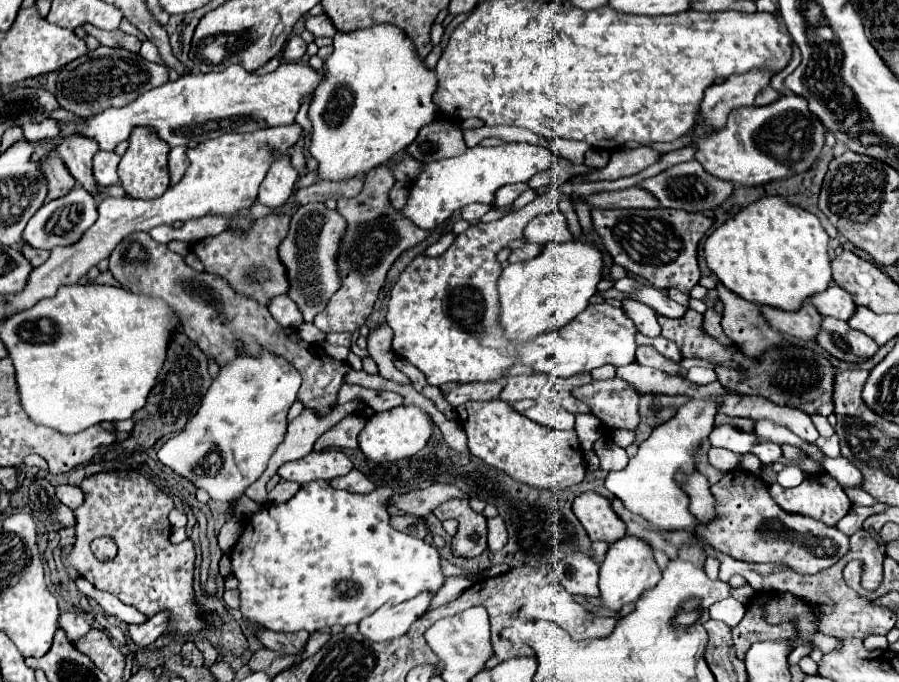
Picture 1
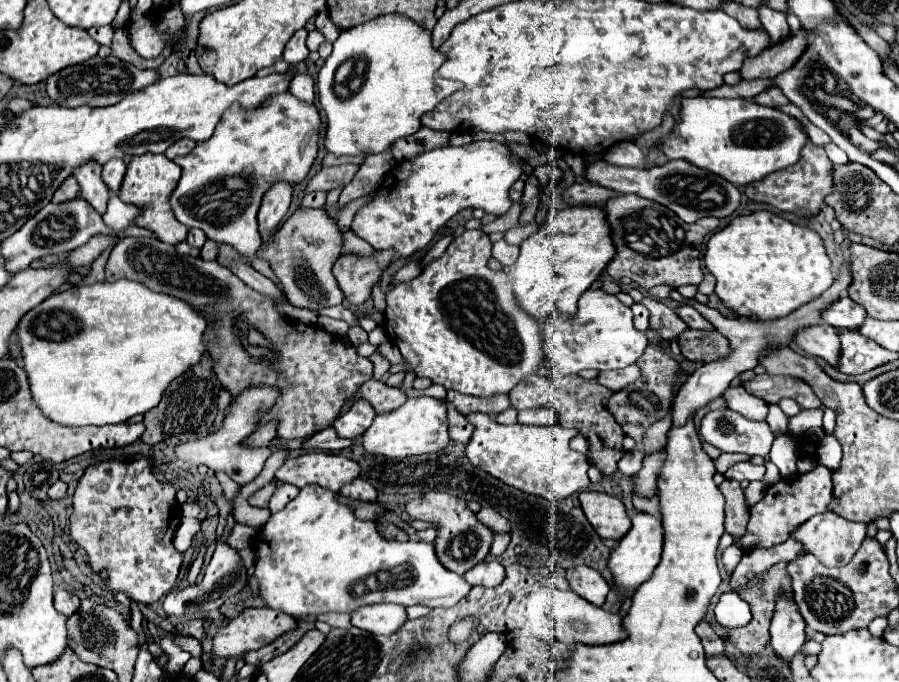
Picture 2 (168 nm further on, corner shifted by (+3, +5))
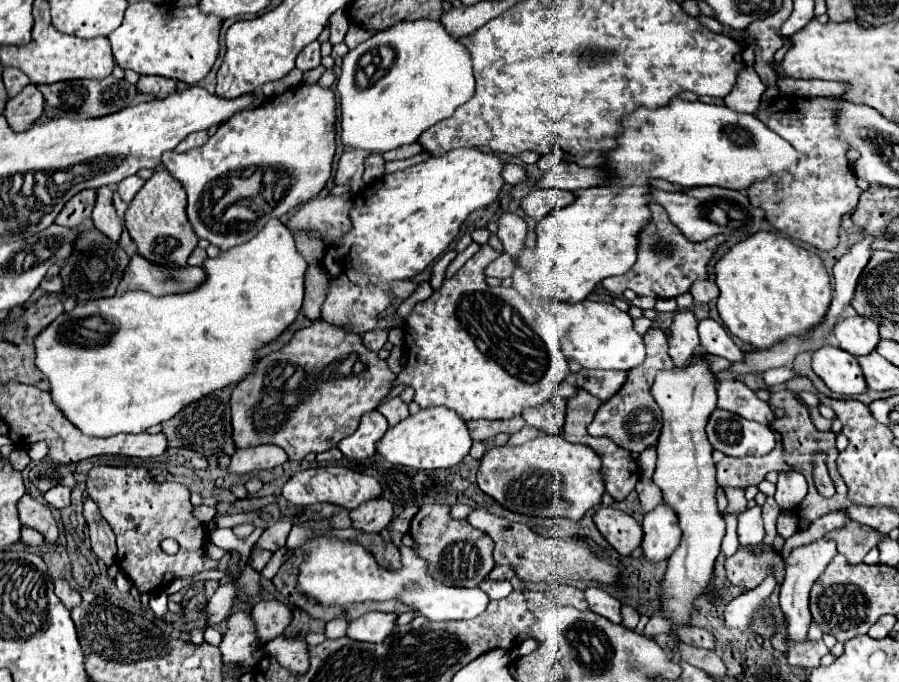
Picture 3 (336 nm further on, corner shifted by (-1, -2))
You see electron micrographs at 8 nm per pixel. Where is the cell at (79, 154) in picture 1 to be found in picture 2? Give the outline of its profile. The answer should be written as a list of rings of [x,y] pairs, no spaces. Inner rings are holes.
[[[89,164],[89,166],[81,166],[77,168],[77,172],[73,174],[81,186],[81,198],[85,202],[89,202],[95,212],[105,214],[107,210],[107,200],[109,200],[109,188],[101,178],[101,166],[97,164]]]

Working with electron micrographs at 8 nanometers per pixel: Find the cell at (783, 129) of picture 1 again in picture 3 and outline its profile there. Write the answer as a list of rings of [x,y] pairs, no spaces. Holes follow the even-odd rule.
[[[673,97],[671,103],[661,109],[637,109],[635,115],[623,119],[623,127],[625,129],[619,137],[619,147],[607,157],[607,167],[613,169],[615,181],[609,185],[577,191],[575,203],[551,211],[535,227],[537,263],[529,275],[535,283],[535,297],[543,301],[553,299],[569,305],[579,303],[603,279],[611,275],[623,275],[631,269],[637,259],[637,233],[649,221],[651,215],[647,207],[647,191],[651,185],[651,177],[661,177],[677,185],[717,185],[745,191],[757,181],[763,181],[771,175],[789,173],[797,167],[797,151],[781,135],[763,125],[763,121],[759,121],[755,115],[737,113],[725,105],[711,105],[701,101],[691,103]]]

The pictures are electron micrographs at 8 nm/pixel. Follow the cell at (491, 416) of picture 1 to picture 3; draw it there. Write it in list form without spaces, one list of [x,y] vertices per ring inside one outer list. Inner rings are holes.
[[[543,435],[517,447],[509,447],[509,445],[489,447],[479,461],[477,485],[483,493],[491,495],[511,511],[523,515],[535,515],[535,517],[567,517],[579,521],[591,507],[601,503],[601,495],[605,493],[605,485],[599,477],[599,469],[601,469],[601,459],[591,447],[569,443],[559,435]]]

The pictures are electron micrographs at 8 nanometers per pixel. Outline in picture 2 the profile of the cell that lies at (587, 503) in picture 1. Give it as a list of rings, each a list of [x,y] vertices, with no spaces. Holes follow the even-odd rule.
[[[581,492],[579,502],[601,538],[621,540],[631,530],[631,518],[619,498],[605,492]]]

